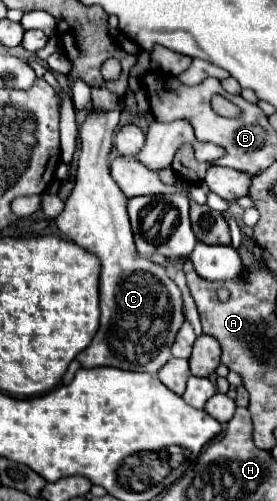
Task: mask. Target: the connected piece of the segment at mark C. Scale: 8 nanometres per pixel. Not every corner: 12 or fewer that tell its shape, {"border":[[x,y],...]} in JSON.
{"border":[[90,108],[58,230],[96,254],[84,368],[156,374],[182,294],[142,258],[110,176],[120,110]]}

